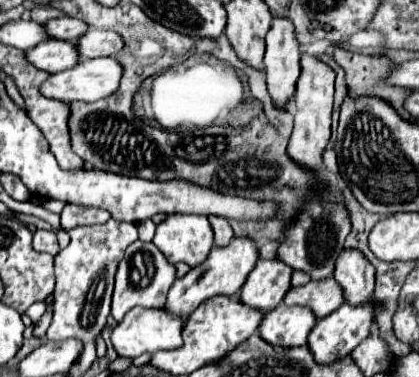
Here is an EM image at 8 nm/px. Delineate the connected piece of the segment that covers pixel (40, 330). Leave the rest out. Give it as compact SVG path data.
M51 294L46 299L46 303L47 303L46 312L43 314L40 320L36 323L35 329L33 331L33 337L40 339L42 342L44 342L46 339L45 337L46 331L48 327L50 326L51 320L52 320L53 301L54 301L54 296L53 294Z

